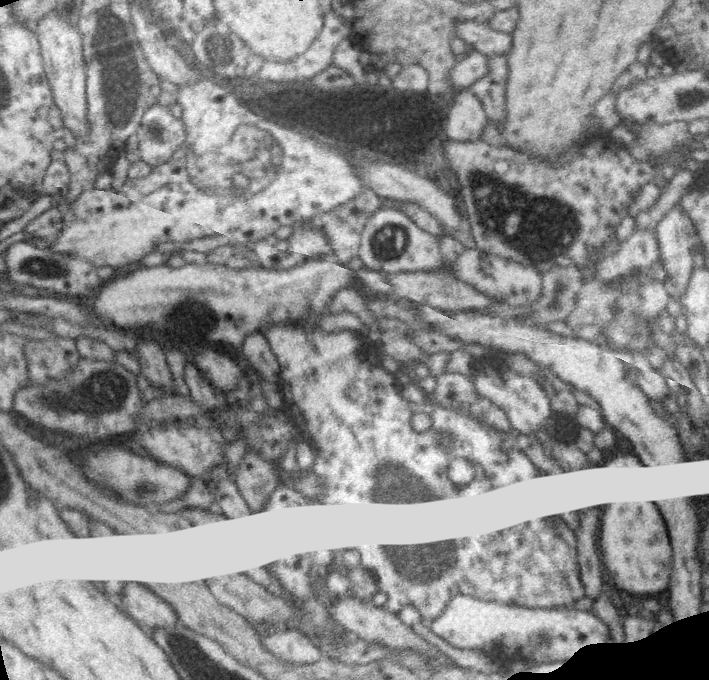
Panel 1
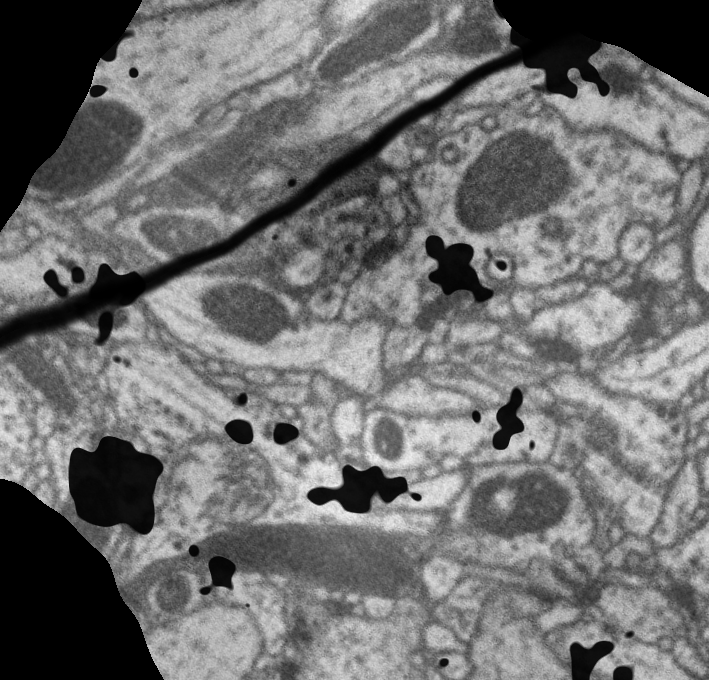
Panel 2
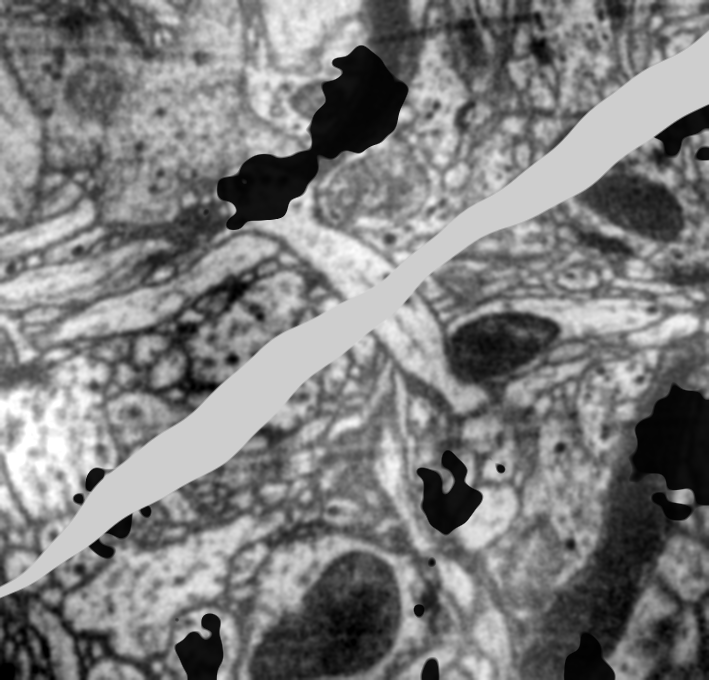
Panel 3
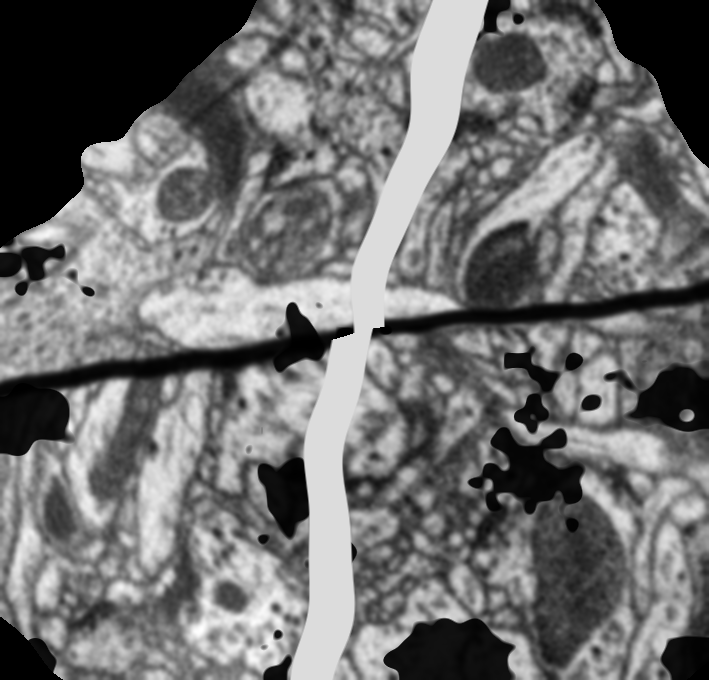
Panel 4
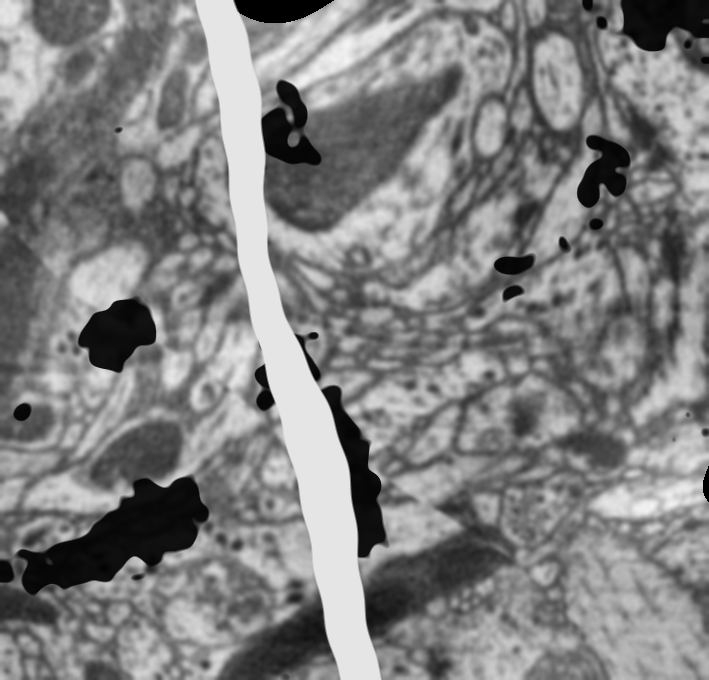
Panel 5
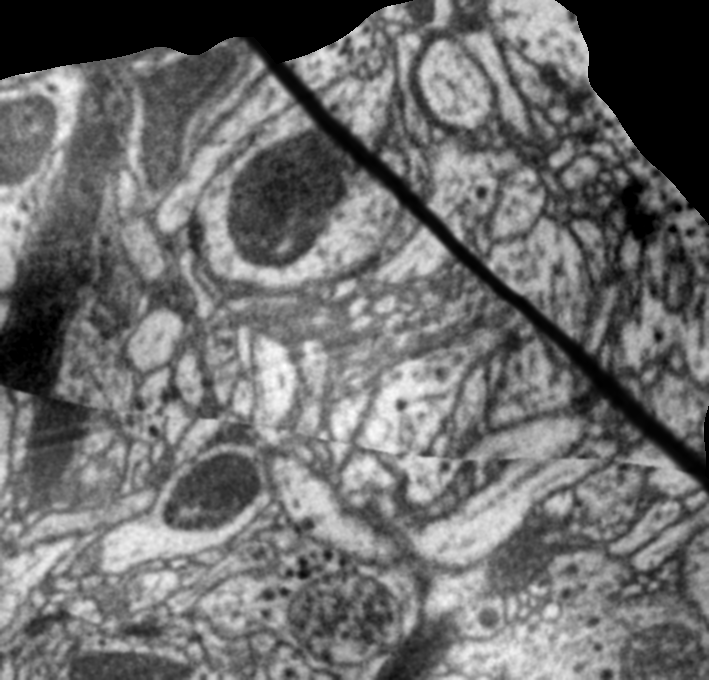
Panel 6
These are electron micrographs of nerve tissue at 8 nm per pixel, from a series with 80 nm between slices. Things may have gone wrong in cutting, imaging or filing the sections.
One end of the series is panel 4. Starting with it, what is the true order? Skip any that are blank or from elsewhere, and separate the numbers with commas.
4, 3, 6, 5, 2, 1

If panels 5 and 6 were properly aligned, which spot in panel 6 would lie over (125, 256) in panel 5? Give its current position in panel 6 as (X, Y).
(155, 333)

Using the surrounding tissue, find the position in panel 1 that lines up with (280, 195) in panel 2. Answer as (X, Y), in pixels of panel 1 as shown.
(162, 468)

